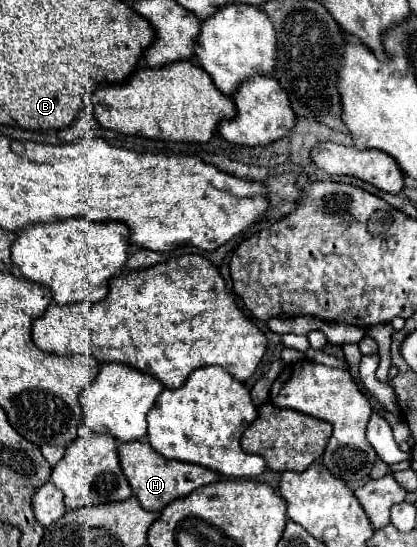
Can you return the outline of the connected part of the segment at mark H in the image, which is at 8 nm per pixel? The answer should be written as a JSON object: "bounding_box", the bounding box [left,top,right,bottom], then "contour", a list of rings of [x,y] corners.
{"bounding_box":[117,441,219,511],"contour":[[[133,441],[133,443],[121,443],[117,447],[119,453],[119,463],[121,469],[131,485],[133,495],[139,499],[139,503],[143,505],[143,509],[147,511],[161,511],[163,507],[167,507],[173,499],[185,497],[187,493],[191,493],[197,487],[215,483],[219,479],[219,475],[211,469],[205,469],[201,465],[193,465],[193,463],[183,463],[183,461],[173,461],[173,459],[165,459],[159,453],[155,453],[151,449],[149,443],[143,441]]]}

